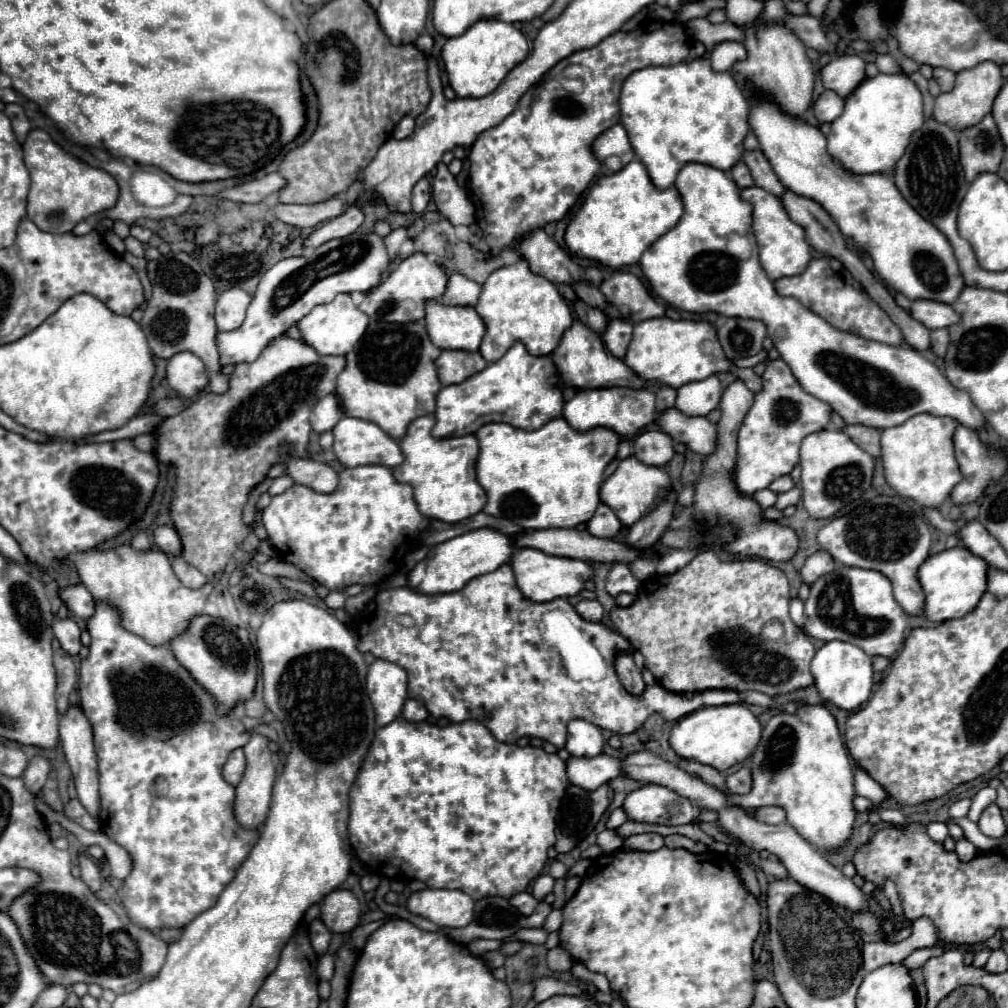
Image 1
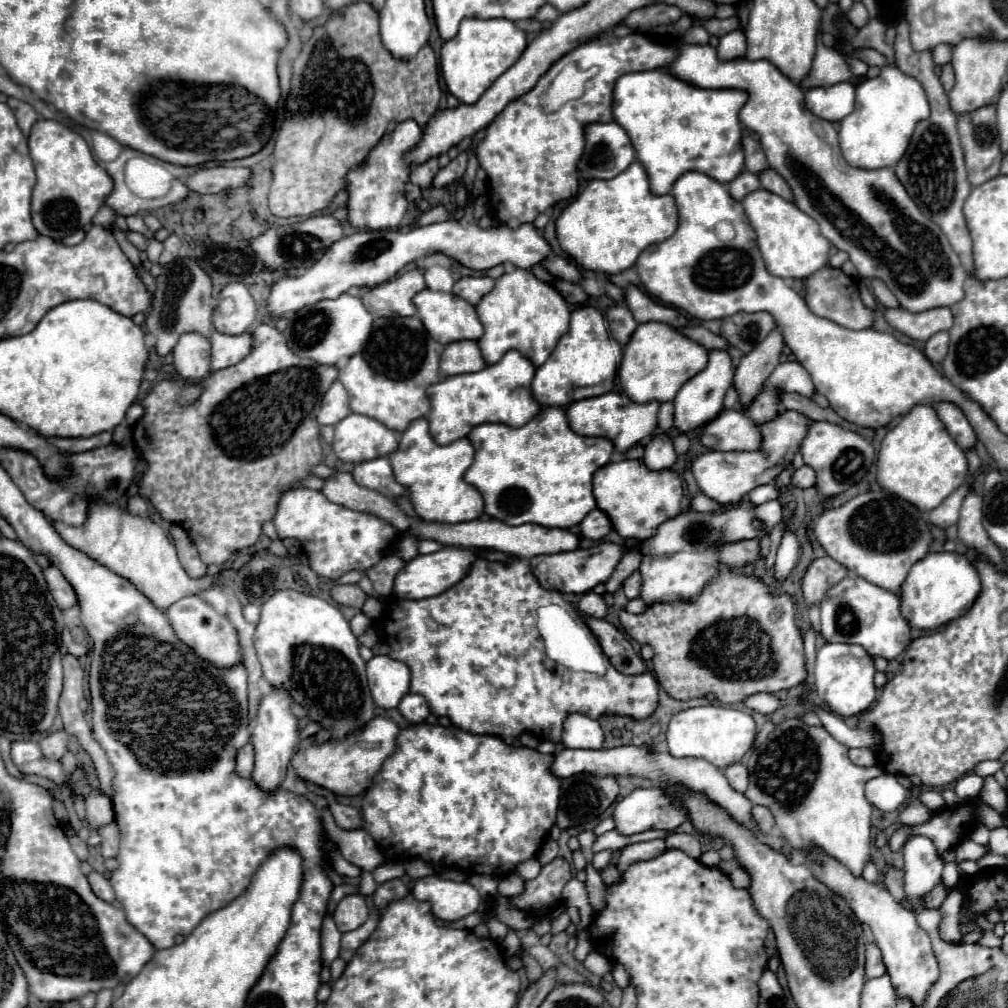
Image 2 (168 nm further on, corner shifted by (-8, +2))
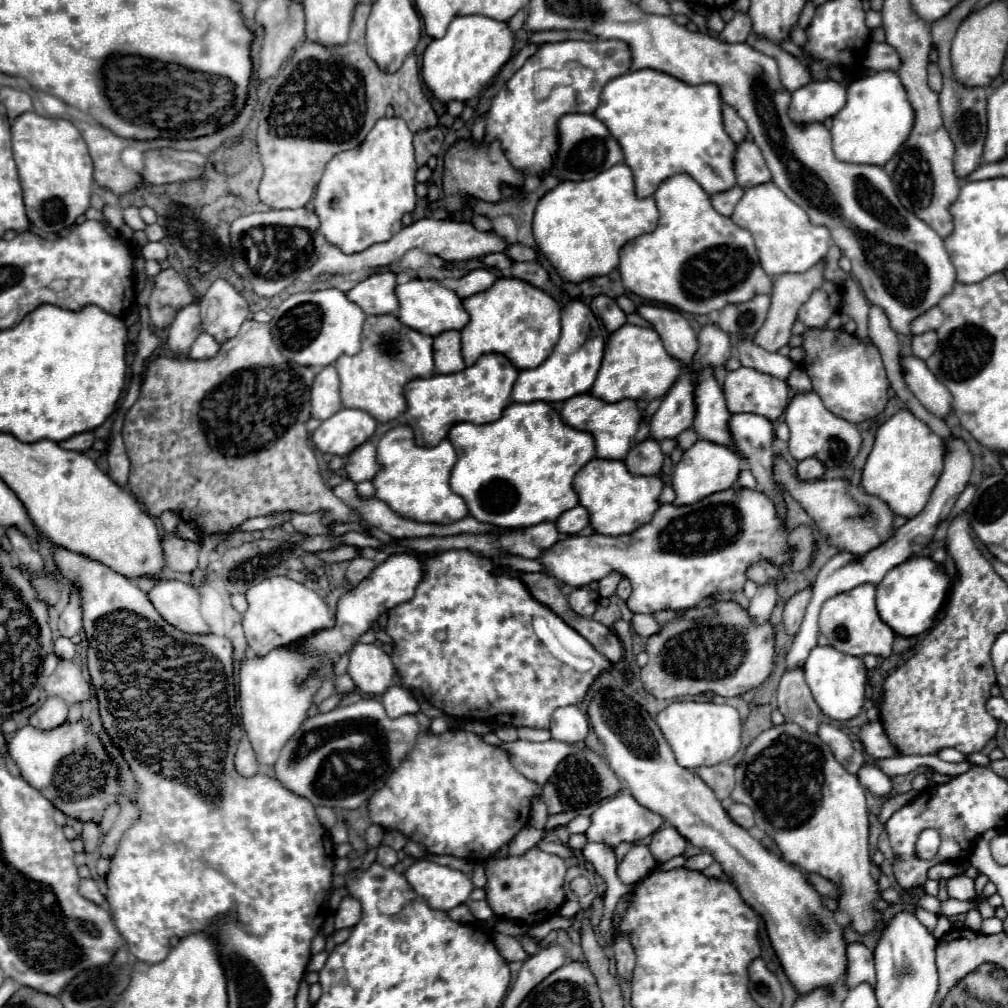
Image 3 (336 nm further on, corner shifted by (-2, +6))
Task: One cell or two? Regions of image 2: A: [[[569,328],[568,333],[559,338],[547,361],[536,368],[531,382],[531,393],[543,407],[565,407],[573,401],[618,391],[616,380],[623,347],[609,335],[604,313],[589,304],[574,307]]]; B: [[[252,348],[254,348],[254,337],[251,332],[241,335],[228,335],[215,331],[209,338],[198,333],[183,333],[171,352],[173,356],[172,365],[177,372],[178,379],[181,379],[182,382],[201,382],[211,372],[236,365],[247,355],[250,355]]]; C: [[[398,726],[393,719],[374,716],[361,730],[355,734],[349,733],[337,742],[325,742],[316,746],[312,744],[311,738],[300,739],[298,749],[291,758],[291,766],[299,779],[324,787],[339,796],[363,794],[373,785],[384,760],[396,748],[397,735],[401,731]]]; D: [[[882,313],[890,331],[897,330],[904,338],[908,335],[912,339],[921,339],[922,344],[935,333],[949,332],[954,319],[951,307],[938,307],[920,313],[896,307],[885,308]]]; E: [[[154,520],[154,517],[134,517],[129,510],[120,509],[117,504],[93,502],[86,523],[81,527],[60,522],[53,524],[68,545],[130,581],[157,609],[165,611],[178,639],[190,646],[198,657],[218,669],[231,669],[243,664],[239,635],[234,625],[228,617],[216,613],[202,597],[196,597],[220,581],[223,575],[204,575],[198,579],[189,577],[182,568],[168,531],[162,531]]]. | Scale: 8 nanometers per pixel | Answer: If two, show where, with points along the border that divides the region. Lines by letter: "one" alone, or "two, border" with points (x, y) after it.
A: one
B: two, border (209, 338), (209, 366), (211, 371)
C: one
D: one
E: two, border (195, 595), (183, 596), (176, 600), (166, 612)

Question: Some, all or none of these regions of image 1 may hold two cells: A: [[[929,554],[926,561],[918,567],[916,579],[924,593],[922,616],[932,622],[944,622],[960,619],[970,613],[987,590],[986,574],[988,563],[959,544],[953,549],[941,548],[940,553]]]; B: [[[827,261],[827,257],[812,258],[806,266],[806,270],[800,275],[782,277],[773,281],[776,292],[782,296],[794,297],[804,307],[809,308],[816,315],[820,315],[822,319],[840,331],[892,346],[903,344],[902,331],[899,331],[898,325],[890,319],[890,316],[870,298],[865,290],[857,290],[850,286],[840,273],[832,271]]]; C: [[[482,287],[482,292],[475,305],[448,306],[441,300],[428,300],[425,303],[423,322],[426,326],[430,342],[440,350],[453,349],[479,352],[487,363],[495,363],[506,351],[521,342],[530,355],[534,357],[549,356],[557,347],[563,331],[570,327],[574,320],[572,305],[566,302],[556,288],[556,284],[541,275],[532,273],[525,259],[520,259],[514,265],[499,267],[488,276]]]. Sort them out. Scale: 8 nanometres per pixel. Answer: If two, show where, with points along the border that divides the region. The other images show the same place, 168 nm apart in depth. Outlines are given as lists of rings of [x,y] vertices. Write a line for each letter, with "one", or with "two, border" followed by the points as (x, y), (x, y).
A: one
B: one
C: two, border (474, 305), (473, 309), (481, 319), (484, 327), (484, 333), (477, 348), (478, 351)

